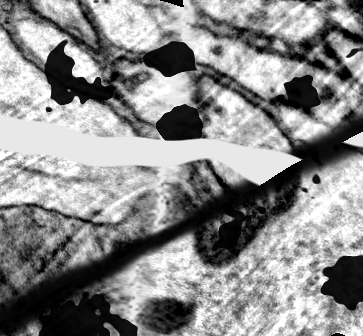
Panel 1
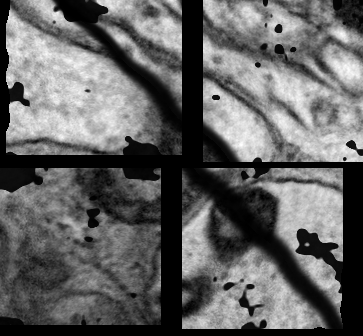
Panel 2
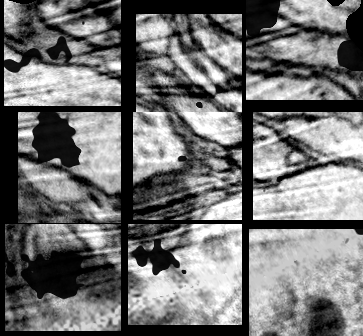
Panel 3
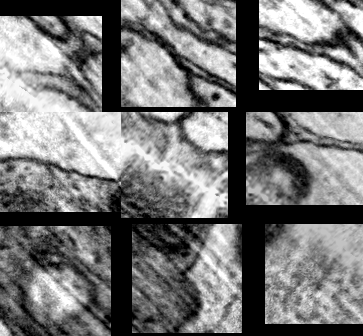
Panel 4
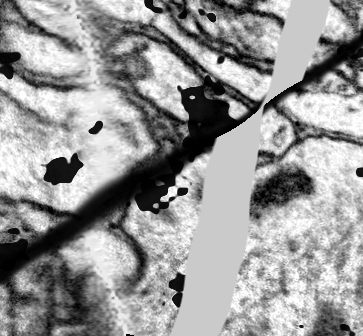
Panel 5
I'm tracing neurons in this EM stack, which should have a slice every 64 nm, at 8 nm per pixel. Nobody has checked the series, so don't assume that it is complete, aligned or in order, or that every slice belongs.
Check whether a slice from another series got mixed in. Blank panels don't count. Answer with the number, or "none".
none

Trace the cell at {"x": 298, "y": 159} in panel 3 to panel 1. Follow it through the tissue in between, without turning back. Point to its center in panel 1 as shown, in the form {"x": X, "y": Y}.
{"x": 237, "y": 132}

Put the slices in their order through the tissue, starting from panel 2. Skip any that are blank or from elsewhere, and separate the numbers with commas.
2, 1, 4, 5, 3

